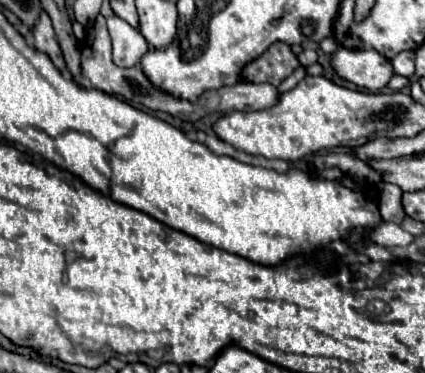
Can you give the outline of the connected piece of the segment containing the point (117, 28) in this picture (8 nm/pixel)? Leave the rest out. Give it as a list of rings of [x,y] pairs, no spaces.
[[[117,16],[107,18],[107,26],[113,40],[113,62],[121,68],[137,66],[141,56],[149,50],[147,40]]]

